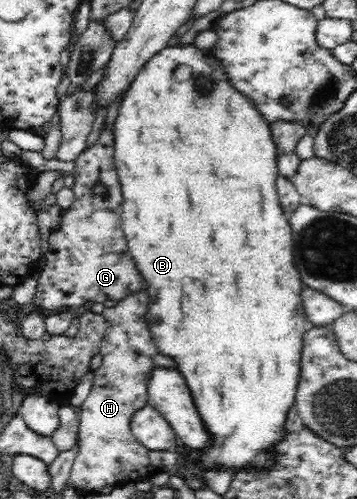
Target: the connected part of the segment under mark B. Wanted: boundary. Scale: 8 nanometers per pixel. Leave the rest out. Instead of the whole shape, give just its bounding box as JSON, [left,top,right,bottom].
[112,45,313,471]

